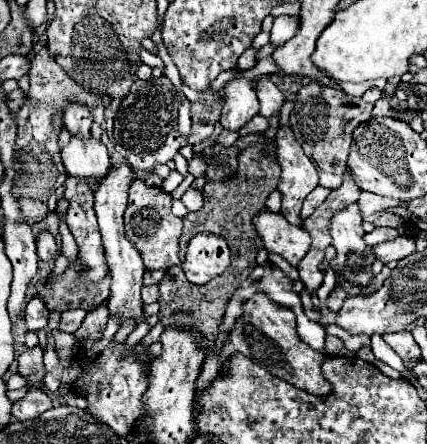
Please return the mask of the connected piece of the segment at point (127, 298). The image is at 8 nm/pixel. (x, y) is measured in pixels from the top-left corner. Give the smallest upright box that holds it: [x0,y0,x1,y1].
[95,163,143,325]

